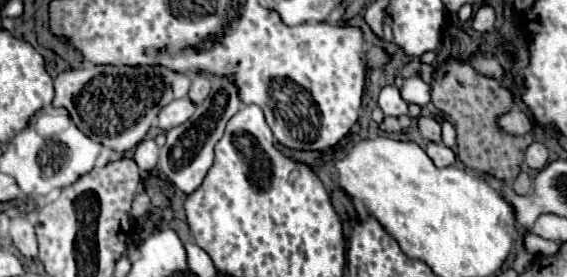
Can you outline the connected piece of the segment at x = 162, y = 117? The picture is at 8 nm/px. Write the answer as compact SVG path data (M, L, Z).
M189 98L173 100L165 108L161 108L161 112L159 112L159 128L171 130L171 128L187 122L193 116L193 112L195 112L195 104Z

